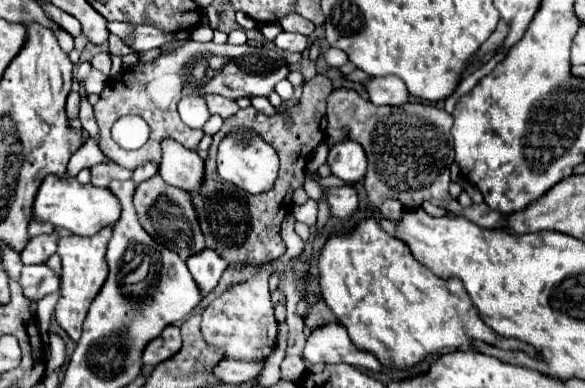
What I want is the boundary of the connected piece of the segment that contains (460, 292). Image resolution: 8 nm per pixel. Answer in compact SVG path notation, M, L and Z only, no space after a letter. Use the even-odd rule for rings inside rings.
M374 217L360 221L360 225L348 237L346 235L330 237L320 253L318 267L320 267L322 297L326 305L346 327L352 343L356 343L364 351L370 351L386 367L404 371L422 363L430 353L440 353L444 349L474 351L472 341L482 341L506 351L524 351L534 359L542 359L540 355L534 353L530 345L518 339L500 337L490 327L486 327L478 317L478 311L470 303L470 297L466 295L460 279L452 279L452 277L442 279L434 275L428 267L424 267L410 255L410 249L406 249L402 241L382 231Z

